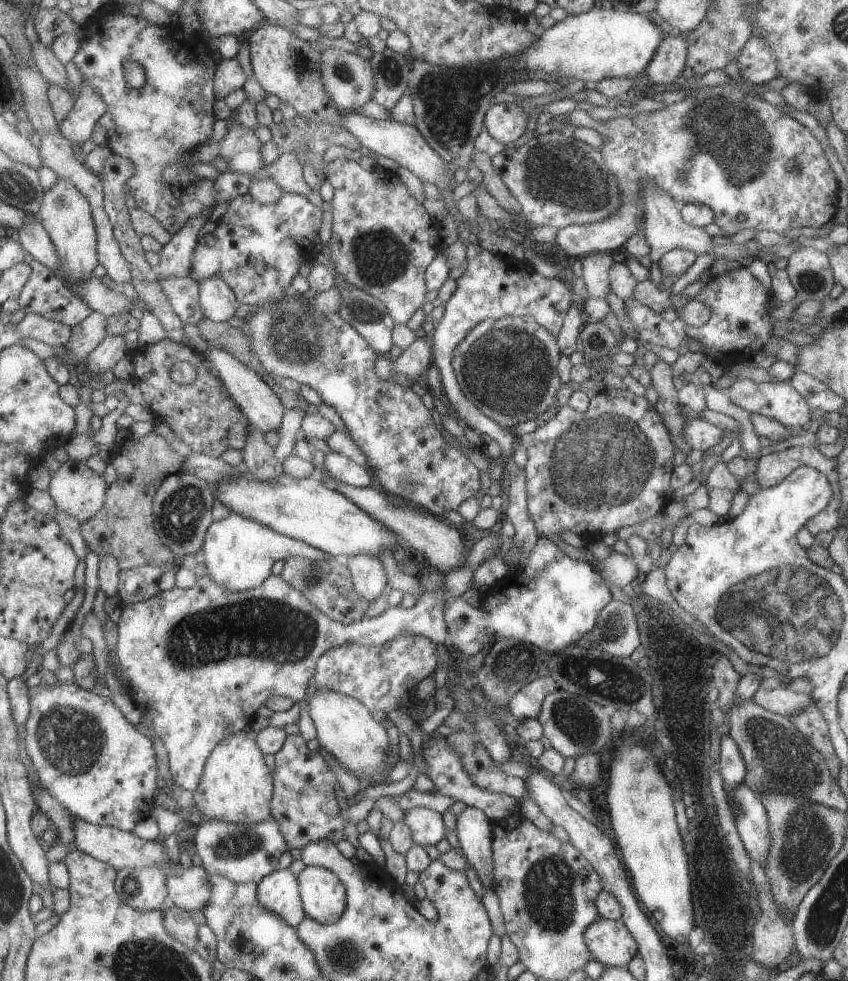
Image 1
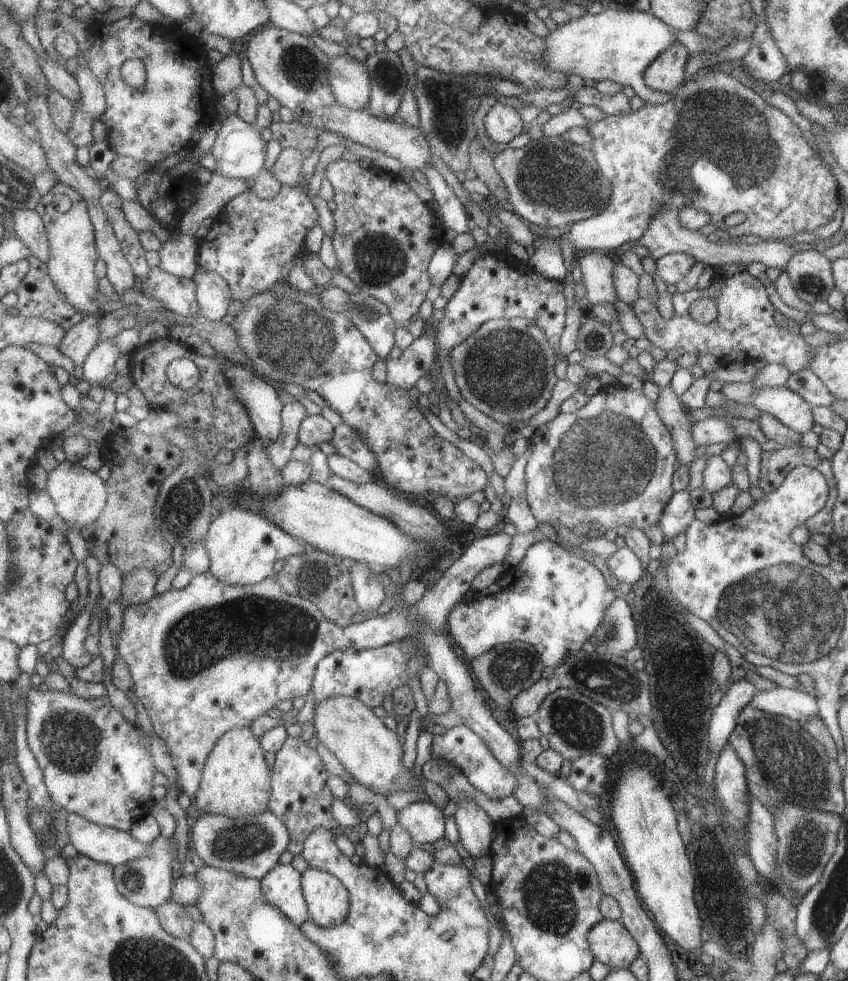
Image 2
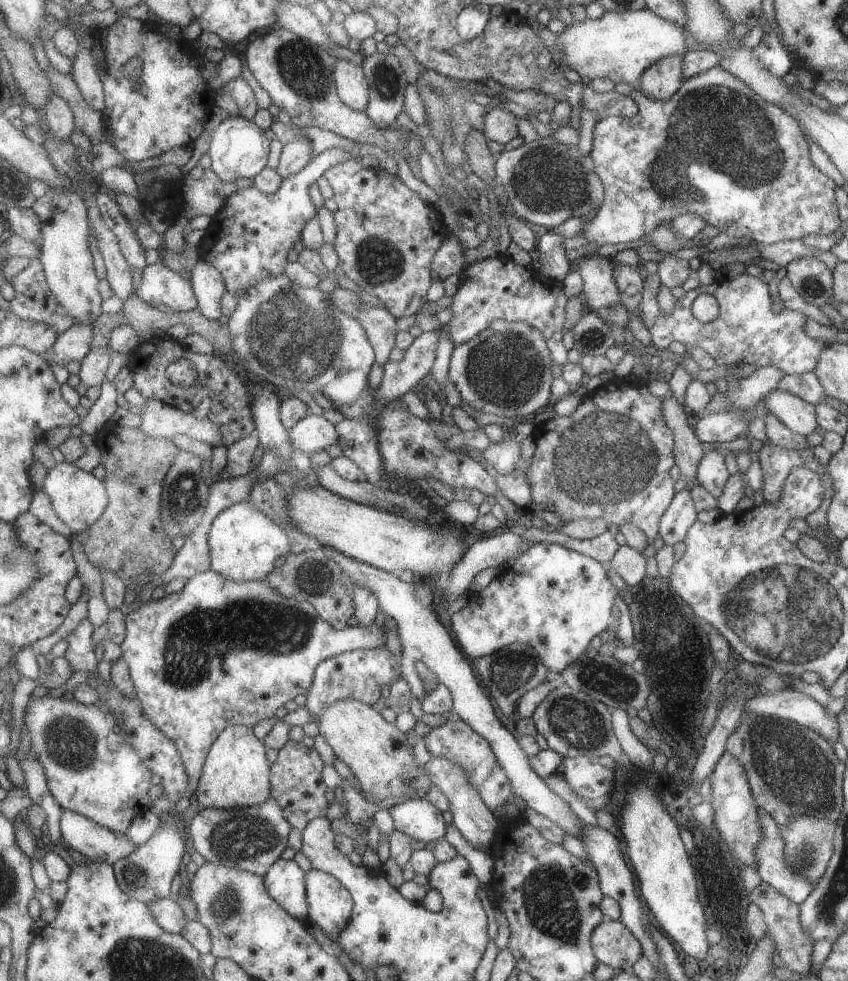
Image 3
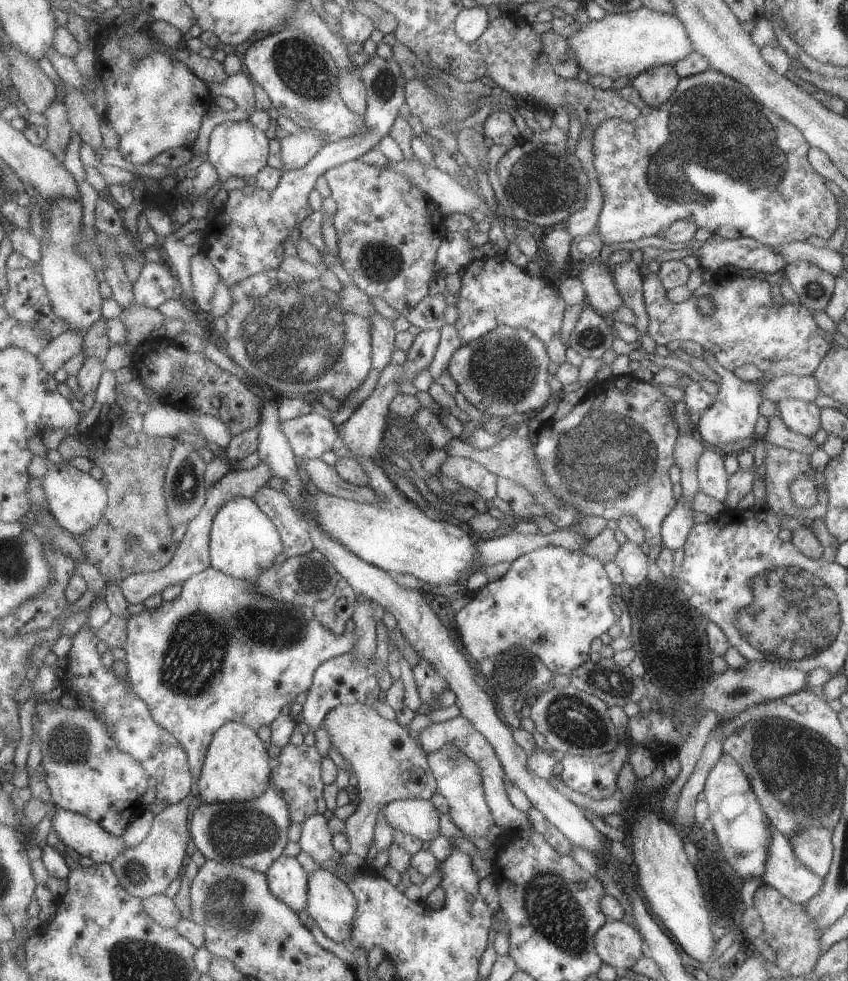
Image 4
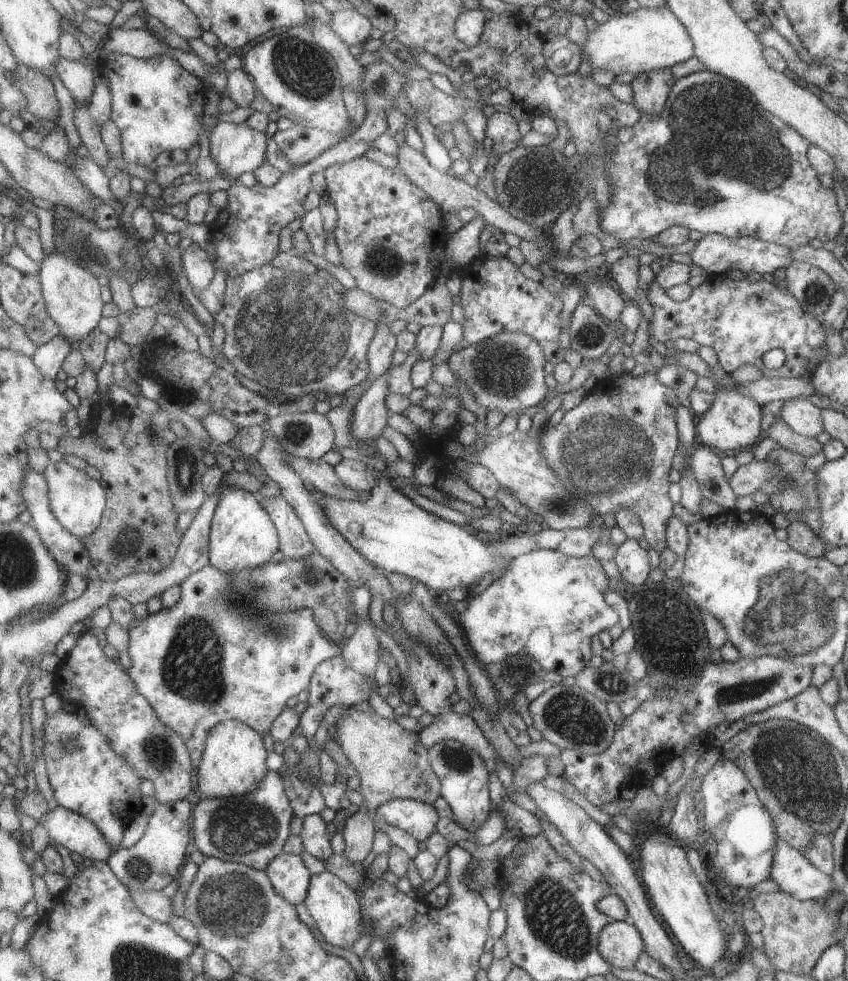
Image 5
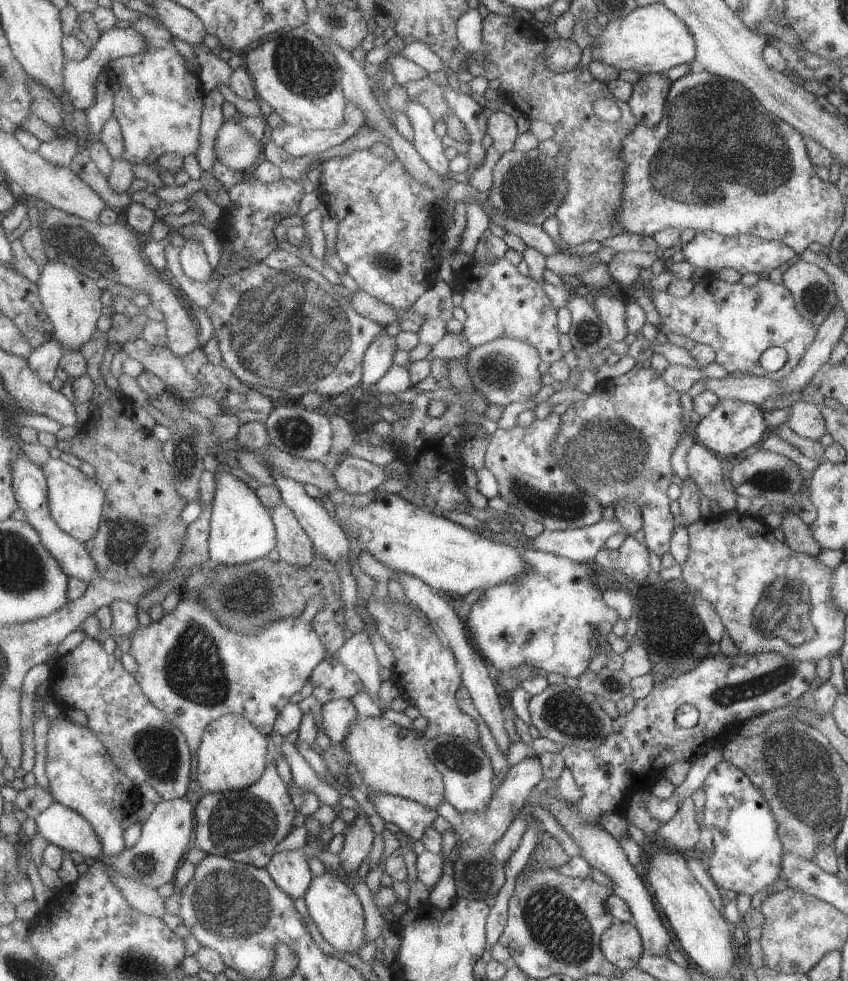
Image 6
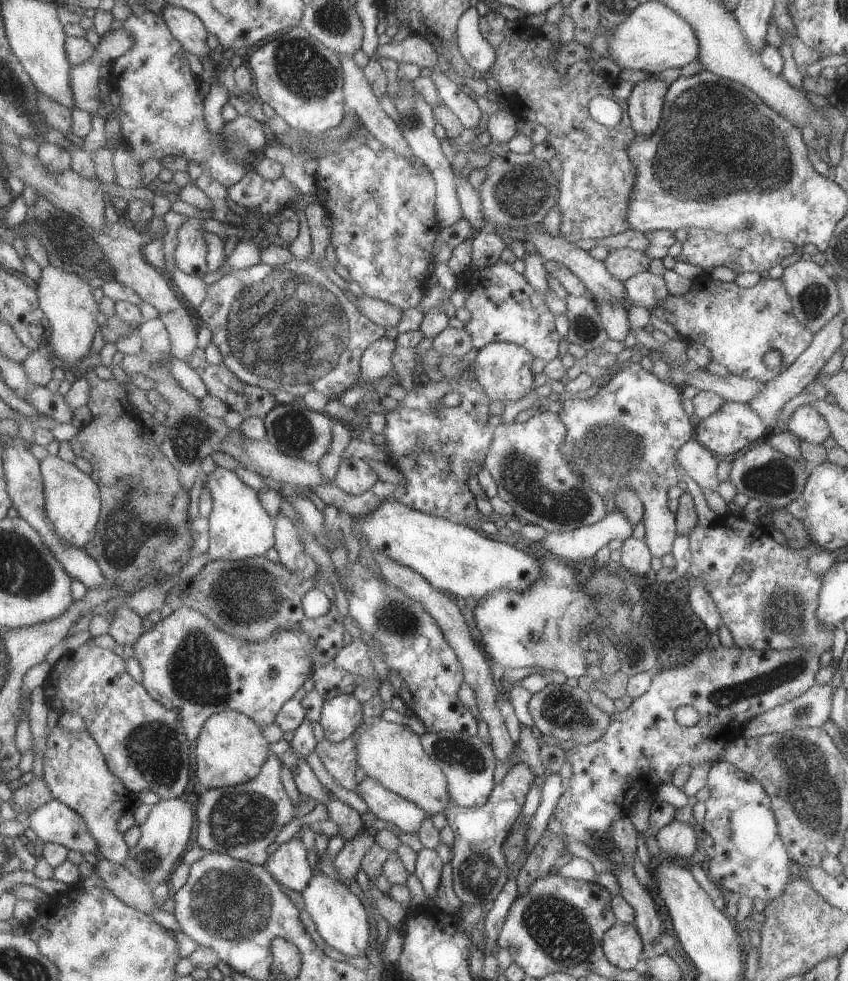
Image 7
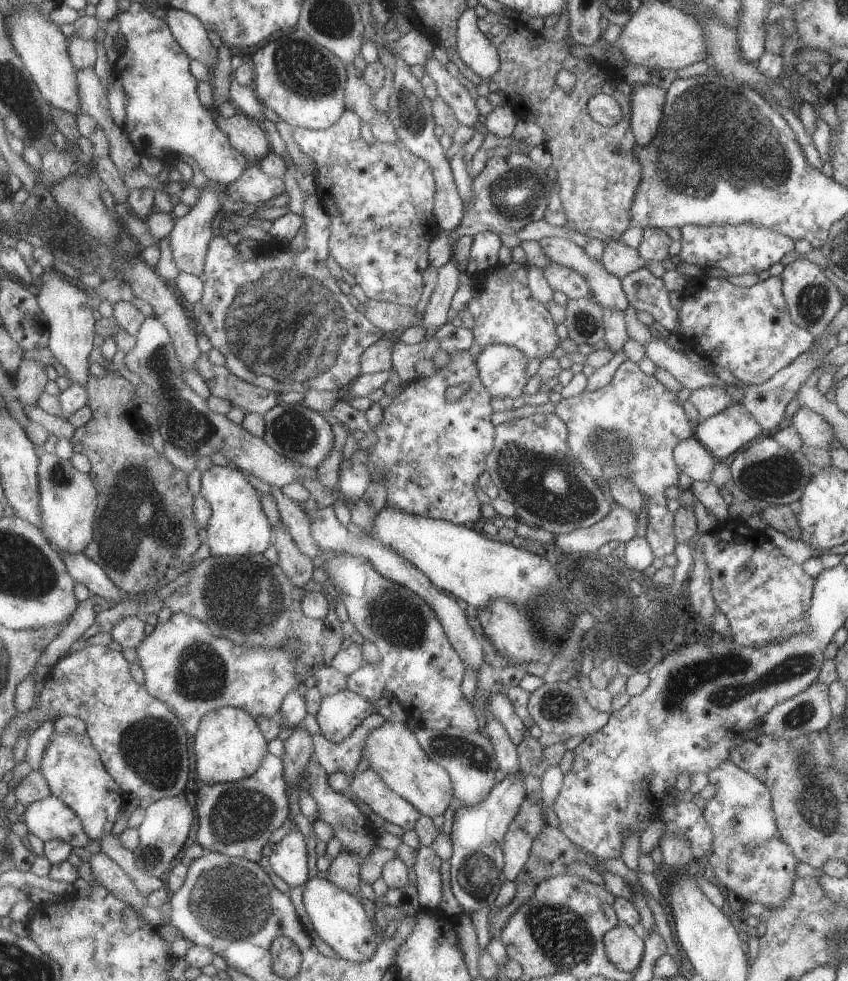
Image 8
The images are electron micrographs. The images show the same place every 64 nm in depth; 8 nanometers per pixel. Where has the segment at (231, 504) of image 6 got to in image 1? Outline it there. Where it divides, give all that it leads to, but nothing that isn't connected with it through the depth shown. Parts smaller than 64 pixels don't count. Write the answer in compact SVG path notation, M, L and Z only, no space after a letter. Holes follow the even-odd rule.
M231 513L227 518L215 521L209 527L202 550L207 574L217 584L230 591L259 588L273 574L273 566L279 560L287 560L292 557L319 560L329 559L331 556L327 551L314 547L304 540L282 535L259 521L251 520L237 513Z

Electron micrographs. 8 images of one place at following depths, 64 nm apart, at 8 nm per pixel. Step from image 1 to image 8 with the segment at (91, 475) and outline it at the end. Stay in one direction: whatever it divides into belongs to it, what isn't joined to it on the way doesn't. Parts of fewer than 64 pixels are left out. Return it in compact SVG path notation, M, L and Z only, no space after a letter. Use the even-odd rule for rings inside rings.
M45 453L40 456L40 507L44 528L41 529L56 548L70 553L84 552L88 544L92 542L96 535L96 518L98 515L100 492L96 481L92 479L90 473L81 472L71 460L62 459L57 453Z

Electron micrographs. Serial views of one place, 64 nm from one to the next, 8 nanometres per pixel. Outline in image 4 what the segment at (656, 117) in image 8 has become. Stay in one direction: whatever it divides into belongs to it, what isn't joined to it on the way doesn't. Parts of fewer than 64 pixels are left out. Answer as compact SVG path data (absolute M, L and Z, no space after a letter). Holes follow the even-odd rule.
M674 64L652 66L648 71L641 72L629 81L645 104L660 107L671 95L679 82Z

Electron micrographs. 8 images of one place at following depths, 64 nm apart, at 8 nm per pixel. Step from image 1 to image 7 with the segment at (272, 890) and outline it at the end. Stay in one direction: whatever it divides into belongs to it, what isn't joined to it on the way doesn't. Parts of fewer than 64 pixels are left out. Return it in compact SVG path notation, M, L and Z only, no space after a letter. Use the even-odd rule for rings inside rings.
M291 839L270 855L267 868L284 887L302 894L315 874L309 853L301 839Z

